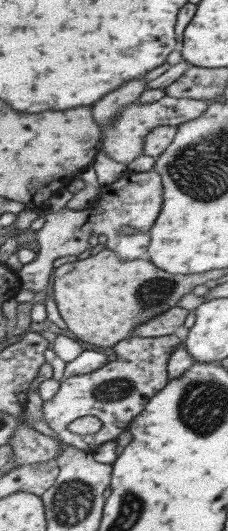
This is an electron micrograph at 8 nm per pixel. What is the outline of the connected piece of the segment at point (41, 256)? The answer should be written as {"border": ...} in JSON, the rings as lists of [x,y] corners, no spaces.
{"border":[[[151,169],[138,173],[125,172],[118,180],[102,187],[94,198],[95,201],[86,208],[71,210],[64,206],[54,212],[47,212],[42,216],[42,230],[36,233],[37,254],[16,273],[20,288],[38,294],[46,287],[52,261],[62,256],[77,256],[84,252],[90,236],[100,236],[104,248],[114,252],[122,261],[138,259],[140,254],[147,251],[149,230],[160,212],[162,193],[161,178],[156,171]]]}

